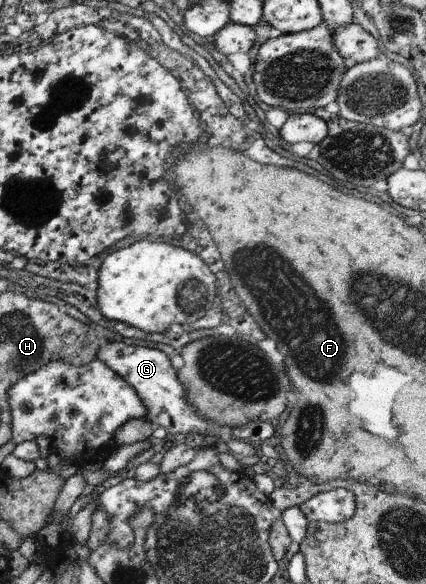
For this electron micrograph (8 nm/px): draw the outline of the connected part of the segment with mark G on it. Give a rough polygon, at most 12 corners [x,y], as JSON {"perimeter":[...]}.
{"perimeter":[[108,341],[96,359],[136,390],[145,417],[167,433],[213,422],[186,403],[160,349]]}

